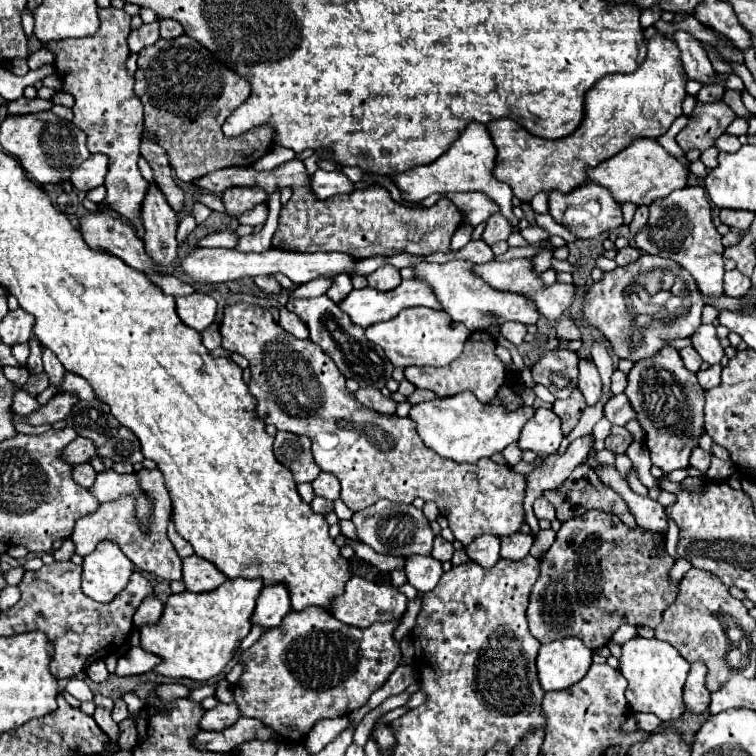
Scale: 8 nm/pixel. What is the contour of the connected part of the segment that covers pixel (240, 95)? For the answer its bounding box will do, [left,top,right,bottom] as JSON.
[135,34,275,182]

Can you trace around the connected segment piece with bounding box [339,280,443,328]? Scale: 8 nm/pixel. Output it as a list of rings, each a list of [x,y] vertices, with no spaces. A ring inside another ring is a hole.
[[[403,280],[395,290],[389,290],[389,292],[381,292],[381,290],[375,290],[375,288],[353,290],[339,306],[341,306],[341,310],[345,310],[349,314],[349,318],[355,324],[359,324],[363,328],[367,328],[367,326],[371,326],[375,322],[391,320],[401,310],[413,308],[413,306],[425,306],[425,308],[431,308],[431,310],[443,310],[443,306],[439,304],[439,300],[433,294],[433,288],[425,280]]]

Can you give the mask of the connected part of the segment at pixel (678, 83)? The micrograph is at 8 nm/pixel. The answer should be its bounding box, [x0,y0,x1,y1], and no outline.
[487,34,687,202]

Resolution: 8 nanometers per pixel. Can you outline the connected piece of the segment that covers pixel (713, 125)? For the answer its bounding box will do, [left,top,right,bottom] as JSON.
[677,102,735,150]

